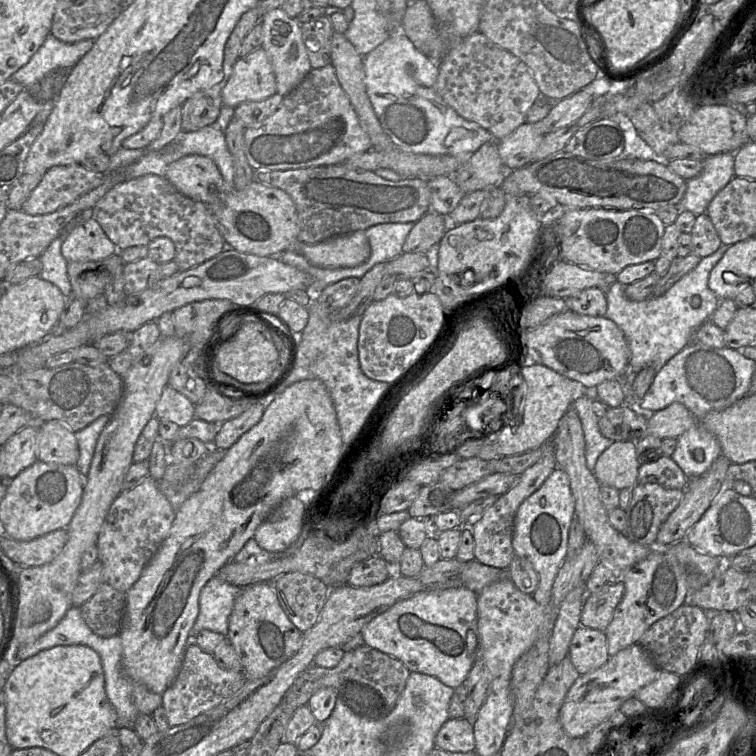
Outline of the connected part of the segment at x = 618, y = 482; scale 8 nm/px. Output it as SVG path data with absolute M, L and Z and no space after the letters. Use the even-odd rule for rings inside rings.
M616 441L598 457L593 473L600 483L617 490L632 489L638 482L636 442Z

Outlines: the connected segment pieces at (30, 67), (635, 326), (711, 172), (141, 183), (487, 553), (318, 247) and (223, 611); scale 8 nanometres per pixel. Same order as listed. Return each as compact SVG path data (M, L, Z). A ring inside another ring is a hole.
M49 34L29 62L15 72L10 79L29 87L54 71L70 71L92 49L92 39L65 43Z
M722 244L712 255L702 258L691 272L659 297L632 301L625 295L627 285L616 281L609 286L606 292L605 317L612 320L625 336L630 352L629 370L638 373L643 368L652 367L657 373L673 356L692 342L697 329L710 320L720 299L709 289L709 275L728 247Z
M724 152L706 157L701 172L687 181L687 188L682 201L679 204L680 211L687 210L694 215L706 214L707 208L713 198L721 191L734 177L734 153Z
M155 174L125 180L114 186L93 207L93 218L121 249L147 246L157 237L168 237L175 245L173 261L181 271L215 257L226 245L211 206L184 196L165 177Z
M554 452L545 455L520 474L514 486L508 492L499 496L497 501L487 508L481 518L471 526L475 543L474 556L478 562L501 570L508 569L514 556L512 536L516 512L521 503L540 488L556 467Z
M365 230L335 236L313 244L299 244L298 251L313 265L322 268L355 267L371 254Z
M218 576L210 579L202 588L199 596L199 613L191 634L210 630L227 636L228 620L235 599L244 587L229 584Z

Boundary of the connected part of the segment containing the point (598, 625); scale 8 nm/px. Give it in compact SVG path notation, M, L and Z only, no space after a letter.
M623 582L603 586L594 593L587 592L581 610L580 625L604 632L612 621L614 610L625 593Z

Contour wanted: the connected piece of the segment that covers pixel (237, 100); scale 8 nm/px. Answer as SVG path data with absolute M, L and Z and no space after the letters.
M262 47L240 57L222 90L223 105L233 108L249 101L261 101L276 93L272 64Z

